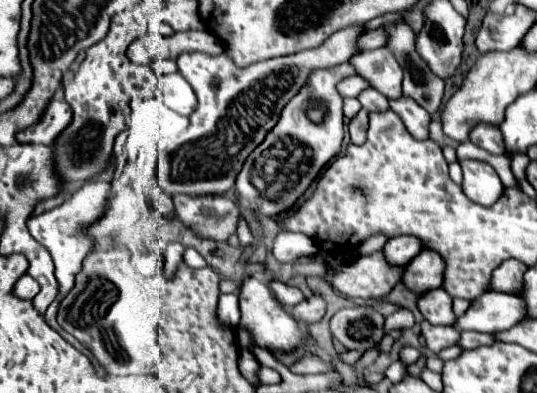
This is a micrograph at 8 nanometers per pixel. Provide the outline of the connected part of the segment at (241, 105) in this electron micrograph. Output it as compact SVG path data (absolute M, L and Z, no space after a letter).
M352 25L346 29L340 29L338 33L330 35L320 47L306 49L302 53L266 59L260 63L254 63L246 69L238 69L226 53L218 57L210 57L206 53L184 53L178 57L178 71L184 75L184 79L192 85L198 107L190 115L188 129L168 147L168 153L162 153L160 165L158 165L158 181L166 195L220 195L234 187L236 177L246 161L246 157L264 141L266 133L276 125L282 107L308 83L308 77L316 69L328 69L336 67L340 63L346 63L356 53L356 37L362 33L362 25Z

